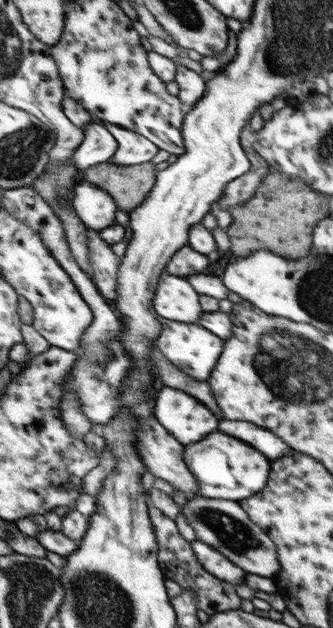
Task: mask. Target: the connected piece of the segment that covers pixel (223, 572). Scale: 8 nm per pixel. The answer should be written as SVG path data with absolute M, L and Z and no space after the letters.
M200 540L193 541L191 544L194 553L196 553L196 557L198 557L202 566L210 573L230 583L238 584L245 582L245 577L248 574L247 571L244 571L244 569L238 565L234 565L234 563L232 563L228 557L224 557L220 551L217 551L214 547L211 547L211 545Z

